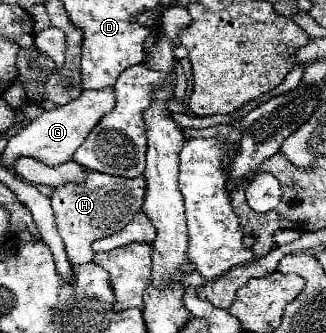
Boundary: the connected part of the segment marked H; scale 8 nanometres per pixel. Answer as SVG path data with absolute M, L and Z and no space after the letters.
M88 171L82 185L58 185L52 191L52 209L58 223L58 233L66 243L66 253L70 265L84 265L92 261L94 251L90 245L96 239L108 237L122 231L136 213L142 211L146 193L146 179L140 175L136 179L104 175L98 171Z

